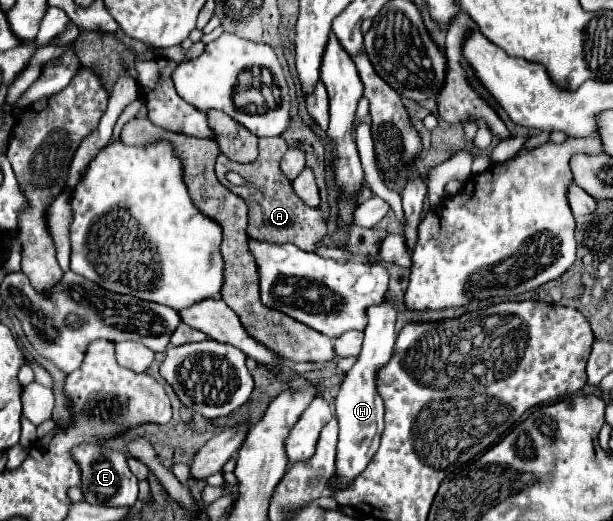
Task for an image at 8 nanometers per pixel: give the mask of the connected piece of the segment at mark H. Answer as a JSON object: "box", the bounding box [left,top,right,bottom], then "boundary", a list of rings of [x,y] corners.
{"box":[337,300,397,484],"boundary":[[[385,300],[379,306],[371,306],[367,310],[369,324],[365,328],[363,350],[357,358],[357,364],[347,372],[341,390],[337,394],[337,420],[339,420],[339,444],[337,444],[337,484],[349,484],[359,472],[365,470],[369,460],[375,456],[379,448],[379,440],[383,434],[383,400],[375,388],[375,374],[393,354],[395,334],[395,318],[397,310],[391,300]]]}

